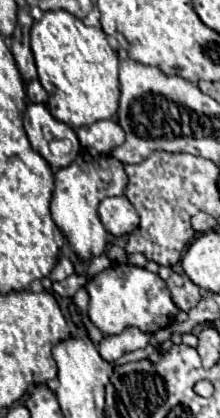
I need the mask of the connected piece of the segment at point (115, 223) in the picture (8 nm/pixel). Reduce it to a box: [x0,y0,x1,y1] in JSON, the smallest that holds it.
[98,196,138,236]

